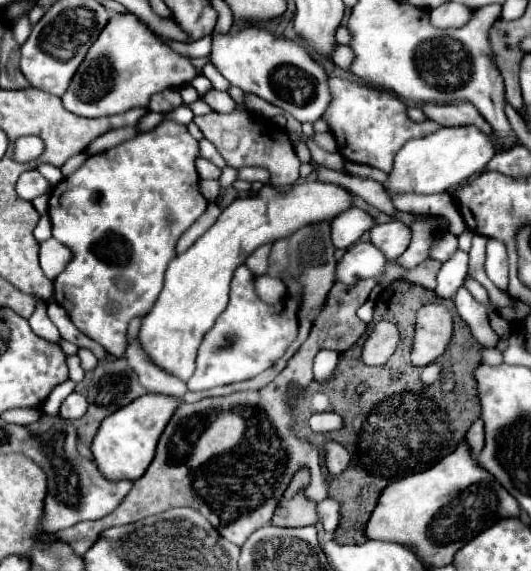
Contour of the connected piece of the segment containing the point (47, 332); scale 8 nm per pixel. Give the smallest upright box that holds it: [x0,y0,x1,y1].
[28,296,60,342]

